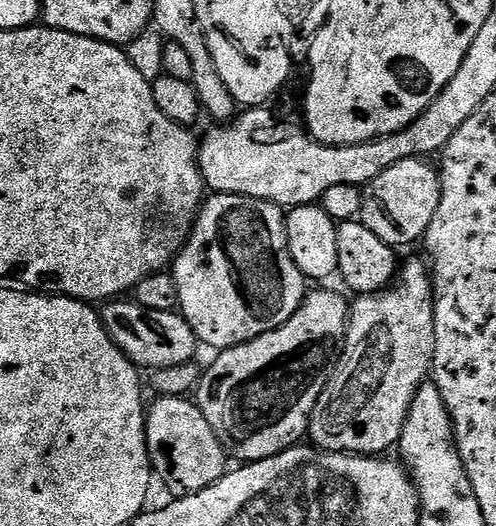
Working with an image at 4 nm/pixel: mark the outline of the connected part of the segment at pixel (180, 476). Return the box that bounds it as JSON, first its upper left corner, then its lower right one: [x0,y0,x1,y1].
[146,398,228,496]

